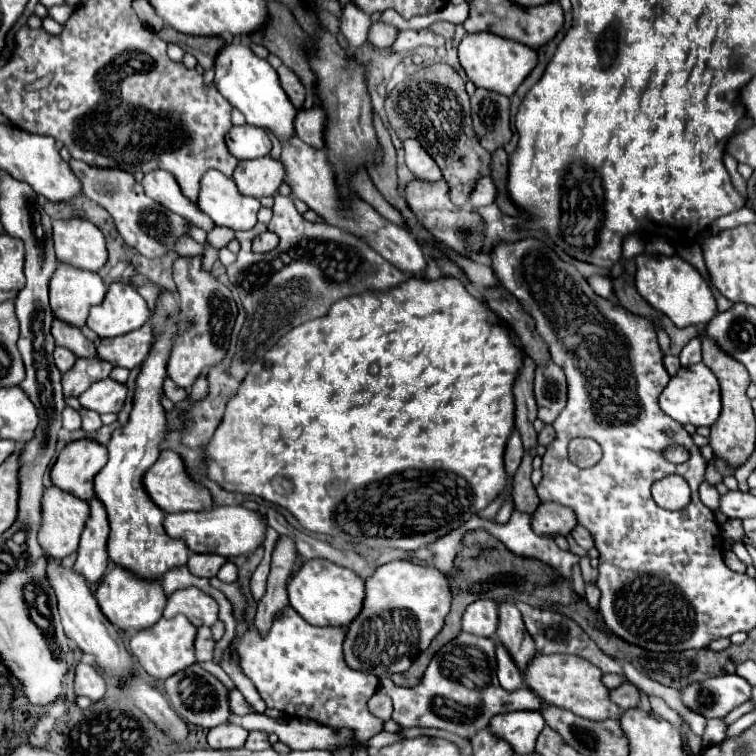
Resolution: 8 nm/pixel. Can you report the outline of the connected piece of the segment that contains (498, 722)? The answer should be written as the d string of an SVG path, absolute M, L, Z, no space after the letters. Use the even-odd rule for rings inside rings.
M510 711L490 719L490 731L506 739L518 753L534 751L536 739L544 725L546 723L538 711Z

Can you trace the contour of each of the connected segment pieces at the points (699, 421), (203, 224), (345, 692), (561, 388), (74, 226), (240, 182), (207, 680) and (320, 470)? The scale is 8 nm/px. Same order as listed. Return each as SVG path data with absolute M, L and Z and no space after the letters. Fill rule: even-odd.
M696 363L696 365L690 365L690 367L680 367L678 373L674 377L670 377L666 389L660 393L660 409L672 417L674 421L686 425L686 423L692 423L694 427L700 427L700 425L706 425L710 427L718 415L720 415L720 385L718 385L718 379L716 375L704 365L704 363Z
M162 169L146 173L144 179L142 179L142 187L144 187L144 193L148 197L152 197L154 201L158 201L166 209L178 213L188 223L204 229L206 233L210 233L216 227L214 221L210 221L210 217L206 217L192 201L188 201L182 195L182 191L178 189L178 183L174 181L172 173L162 171Z
M284 607L282 613L274 617L266 635L248 625L242 637L232 639L232 645L236 647L244 675L250 677L270 709L278 709L290 717L318 721L334 731L348 729L356 743L364 743L382 731L382 721L370 715L366 707L366 701L378 689L378 677L352 671L342 657L342 641L342 627L310 625L292 607Z
M552 361L548 365L536 367L534 393L538 399L538 419L546 425L554 423L566 405L566 377L562 369Z
M84 219L52 221L56 259L80 269L98 271L106 263L106 243L98 227Z
M268 155L260 159L238 161L232 179L242 195L260 199L266 195L274 195L278 191L280 183L284 181L284 167L280 161Z
M190 665L180 673L174 673L164 681L164 689L168 695L168 701L172 709L188 723L200 725L200 727L216 727L220 723L226 723L226 717L230 715L228 709L228 689L208 671L204 671L198 665Z
M410 277L406 283L400 283L388 291L366 291L354 297L346 297L342 301L336 301L326 317L294 327L270 351L266 351L262 359L252 365L238 393L228 401L224 419L208 443L208 477L228 491L258 495L266 501L286 507L296 515L302 527L306 527L308 531L326 533L336 541L358 543L372 549L420 549L430 541L460 527L476 511L482 511L486 505L490 505L492 499L504 489L504 449L510 433L514 431L512 387L516 383L516 377L520 375L524 357L526 351L510 339L510 329L500 323L498 313L488 309L488 305L474 295L470 295L464 283L456 277ZM438 470L460 477L456 479L456 487L452 487L454 495L444 497L442 493L430 493L430 489L422 489L418 473Z

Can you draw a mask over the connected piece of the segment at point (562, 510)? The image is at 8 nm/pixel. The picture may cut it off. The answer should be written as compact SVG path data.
M540 503L532 515L532 529L538 535L568 535L574 527L574 513L562 505Z

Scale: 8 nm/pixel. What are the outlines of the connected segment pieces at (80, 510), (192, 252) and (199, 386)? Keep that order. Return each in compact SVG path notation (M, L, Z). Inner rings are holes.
M48 487L42 499L42 527L38 533L38 541L42 549L52 557L52 559L64 559L78 549L80 535L86 527L86 521L90 519L90 505L72 493L66 493L58 487Z
M189 236L181 237L175 244L175 251L183 257L194 257L196 255L204 255L205 247Z
M202 374L192 386L190 399L192 401L203 400L206 397L207 392L208 392L208 382L206 379L206 374Z

